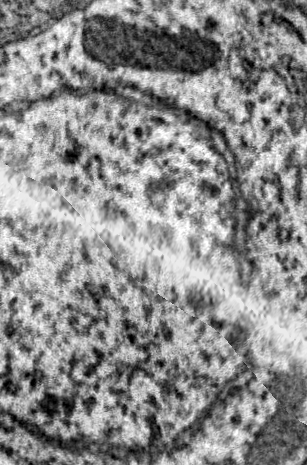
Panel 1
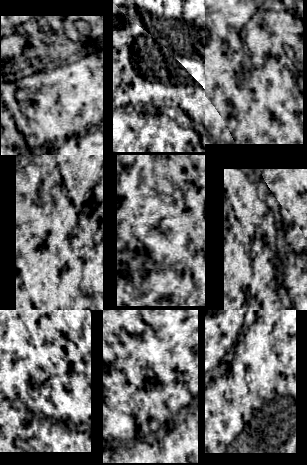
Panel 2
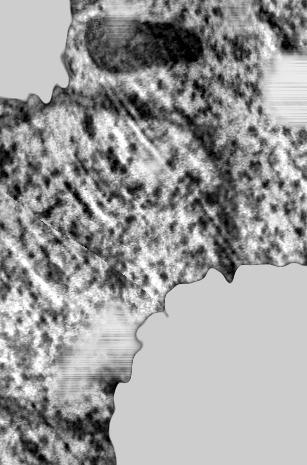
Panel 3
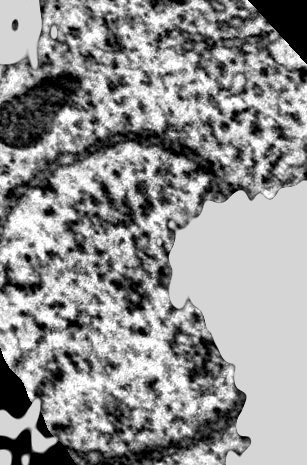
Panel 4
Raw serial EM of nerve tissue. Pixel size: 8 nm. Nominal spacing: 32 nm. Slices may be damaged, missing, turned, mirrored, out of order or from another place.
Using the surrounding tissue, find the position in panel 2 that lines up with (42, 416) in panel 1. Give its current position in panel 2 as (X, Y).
(25, 395)

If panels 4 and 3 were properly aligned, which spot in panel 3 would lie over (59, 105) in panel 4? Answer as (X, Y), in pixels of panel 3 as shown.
(160, 58)

